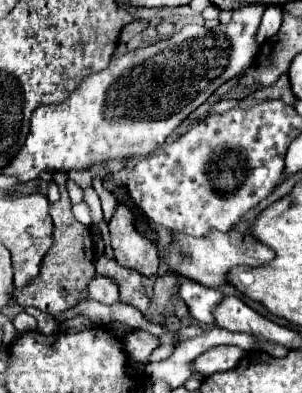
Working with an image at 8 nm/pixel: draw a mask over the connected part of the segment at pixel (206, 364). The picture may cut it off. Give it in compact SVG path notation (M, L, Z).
M215 346L197 358L193 368L203 376L211 376L215 372L231 370L233 366L239 364L241 356L245 356L245 354L247 354L247 350L243 350L239 346Z

